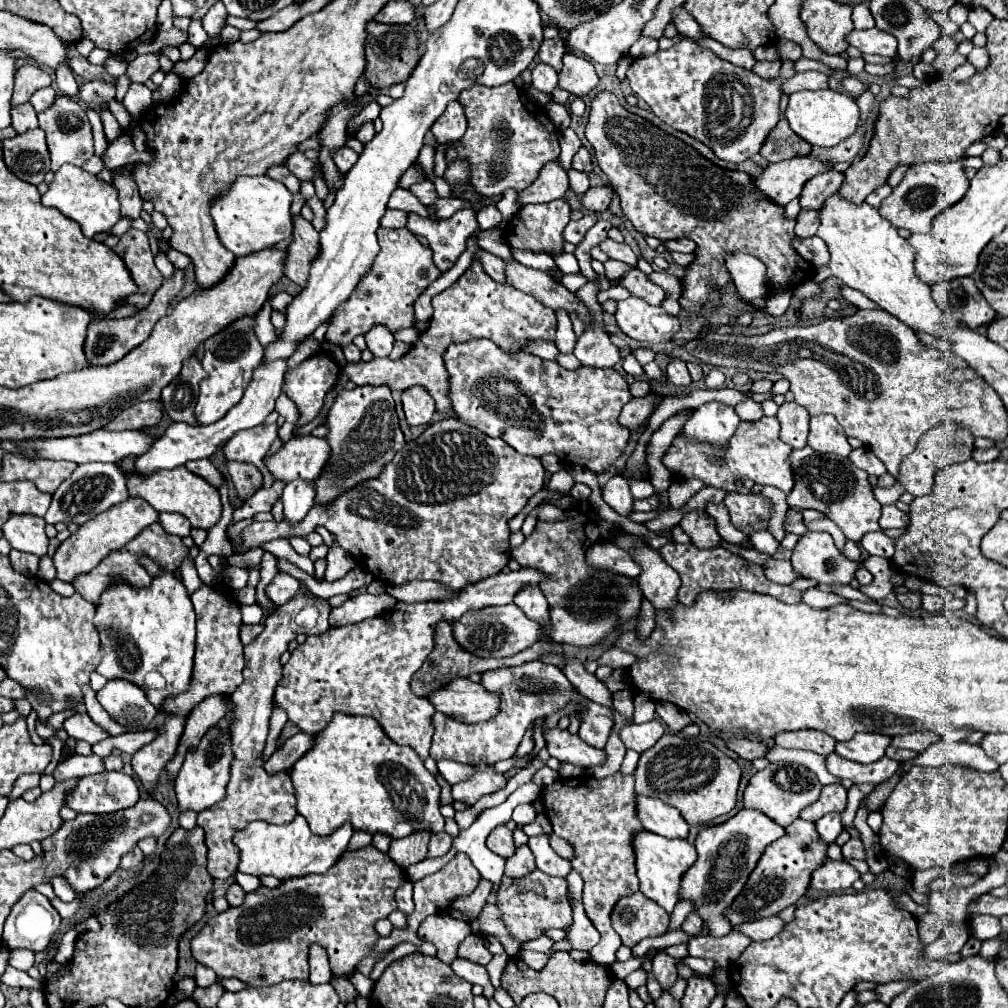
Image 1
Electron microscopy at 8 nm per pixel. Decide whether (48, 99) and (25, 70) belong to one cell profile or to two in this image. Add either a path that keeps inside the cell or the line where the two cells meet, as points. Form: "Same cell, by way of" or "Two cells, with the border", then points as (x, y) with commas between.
Two cells, with the border (29, 102), (30, 97), (36, 91), (46, 88), (47, 86), (54, 85)

